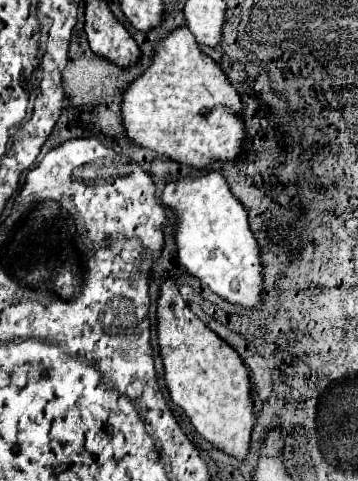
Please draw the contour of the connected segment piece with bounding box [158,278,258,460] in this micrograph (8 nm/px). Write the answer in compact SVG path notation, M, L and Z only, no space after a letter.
M172 278L164 280L158 298L158 340L172 402L186 412L194 428L210 444L236 460L246 460L252 428L258 418L254 412L250 370L238 352L188 308Z

